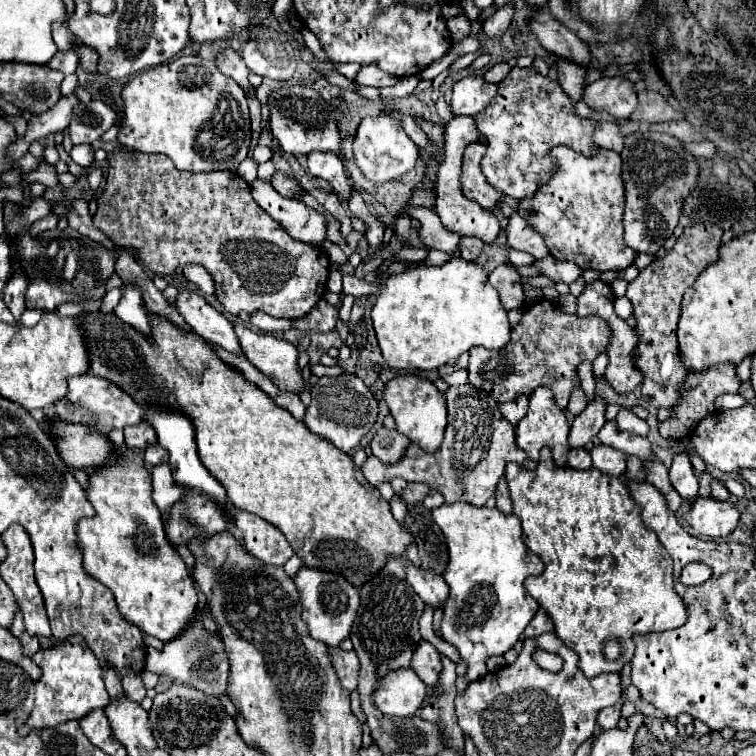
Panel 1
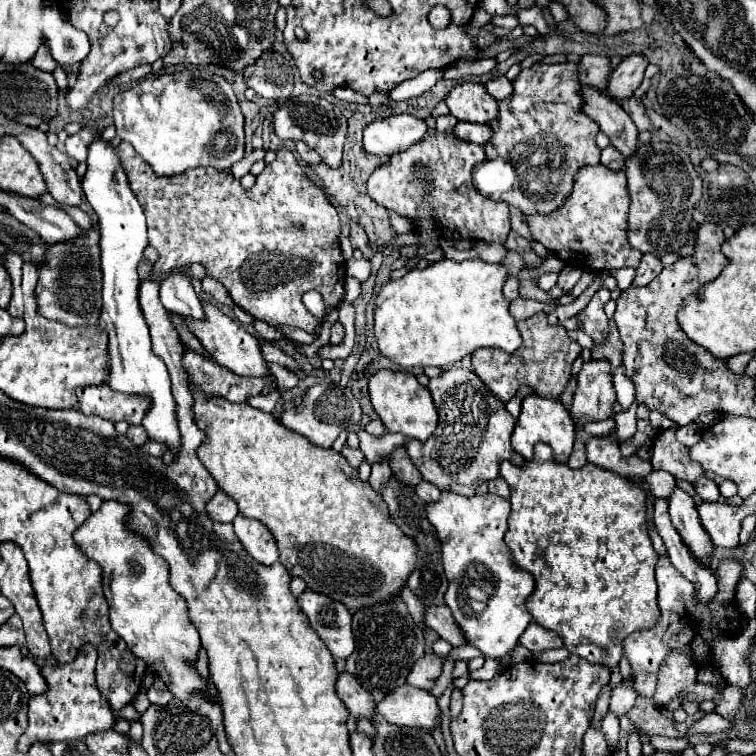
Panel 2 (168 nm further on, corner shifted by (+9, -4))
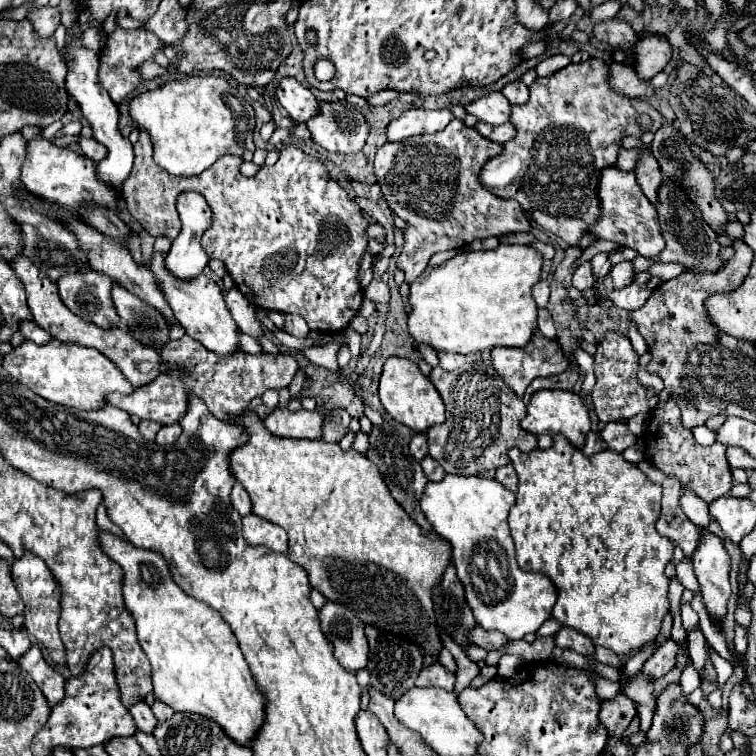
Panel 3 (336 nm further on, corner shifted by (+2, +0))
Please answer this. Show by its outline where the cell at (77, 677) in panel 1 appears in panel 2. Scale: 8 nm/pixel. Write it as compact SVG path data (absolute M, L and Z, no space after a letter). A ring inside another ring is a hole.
M84 646L84 652L80 652L72 662L68 664L46 664L40 668L48 690L42 694L36 694L28 702L28 728L18 740L18 750L24 752L30 748L30 744L36 742L56 742L56 740L74 740L74 738L84 738L86 734L100 732L100 730L110 730L114 726L114 714L110 706L102 700L96 680L94 680L94 666L96 666L96 650L94 646Z

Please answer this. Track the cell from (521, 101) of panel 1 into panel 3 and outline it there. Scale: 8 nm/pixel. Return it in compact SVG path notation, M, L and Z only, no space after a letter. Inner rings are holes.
M589 58L581 64L569 64L549 78L537 78L537 82L529 90L531 98L527 106L511 108L511 122L517 128L517 136L511 142L503 144L503 152L483 166L481 182L491 194L517 200L527 216L535 220L543 230L549 230L555 236L563 238L567 244L577 246L581 236L589 232L601 212L597 196L601 170L617 162L621 140L625 136L641 138L643 134L637 124L637 116L649 114L653 118L651 130L657 130L665 122L665 118L649 102L637 102L635 98L615 92L609 86L609 66L597 58Z

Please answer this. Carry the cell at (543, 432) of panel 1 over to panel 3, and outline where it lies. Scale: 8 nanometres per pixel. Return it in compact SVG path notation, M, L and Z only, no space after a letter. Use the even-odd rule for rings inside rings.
M539 390L531 396L531 402L527 406L527 416L521 420L521 426L537 436L539 448L549 448L553 444L551 434L563 434L571 444L575 444L575 448L583 448L589 432L589 412L577 392Z

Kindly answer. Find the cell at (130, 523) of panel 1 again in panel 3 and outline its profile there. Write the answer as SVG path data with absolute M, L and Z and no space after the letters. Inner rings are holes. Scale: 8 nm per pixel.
M101 530L101 548L125 572L123 580L125 606L135 618L139 644L151 662L151 680L155 698L171 706L175 712L201 714L211 718L239 746L247 746L249 742L253 742L265 720L265 704L263 704L265 696L259 692L255 678L239 650L239 644L233 638L233 632L227 626L227 622L221 618L221 614L215 612L211 606L203 604L201 600L183 594L183 590L173 582L167 570L167 562L163 562L161 554L155 554L151 550L139 550L137 546L131 546L131 542L117 538L105 530Z

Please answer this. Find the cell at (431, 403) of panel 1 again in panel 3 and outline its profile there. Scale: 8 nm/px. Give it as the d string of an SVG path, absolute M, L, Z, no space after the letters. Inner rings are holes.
M397 356L387 358L379 382L379 398L387 414L397 422L409 426L413 432L425 432L433 424L441 424L445 420L445 406L433 382L421 374L415 362L407 358L397 358Z

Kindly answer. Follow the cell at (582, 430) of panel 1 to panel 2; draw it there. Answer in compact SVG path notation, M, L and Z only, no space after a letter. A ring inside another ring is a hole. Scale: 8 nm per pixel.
M606 360L584 362L576 380L578 386L570 406L570 416L574 424L584 426L588 422L610 418L616 404L610 364Z

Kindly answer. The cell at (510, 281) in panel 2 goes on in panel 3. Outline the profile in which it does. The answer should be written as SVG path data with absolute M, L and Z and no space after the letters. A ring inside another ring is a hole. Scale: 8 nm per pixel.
M539 280L533 286L533 298L539 308L545 308L549 302L550 286L547 280Z

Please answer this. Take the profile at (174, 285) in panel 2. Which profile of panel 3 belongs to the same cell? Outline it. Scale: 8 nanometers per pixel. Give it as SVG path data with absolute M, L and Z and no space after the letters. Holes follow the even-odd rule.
M181 192L177 198L177 212L181 218L181 232L171 244L171 250L165 258L165 266L177 278L195 278L197 274L203 272L203 268L209 262L209 258L201 246L201 236L207 230L207 226L211 224L211 208L199 192Z

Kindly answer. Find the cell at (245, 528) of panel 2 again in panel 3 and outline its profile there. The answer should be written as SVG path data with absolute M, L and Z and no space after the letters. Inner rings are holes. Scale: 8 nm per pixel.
M255 514L243 518L243 534L249 544L261 544L281 554L287 552L287 532L269 520L257 518Z

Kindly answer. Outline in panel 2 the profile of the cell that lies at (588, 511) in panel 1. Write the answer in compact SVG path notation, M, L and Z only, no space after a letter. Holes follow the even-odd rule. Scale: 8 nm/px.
M542 442L534 446L534 458L524 466L514 466L504 460L500 464L500 476L508 482L512 494L506 544L516 564L528 570L536 580L534 592L526 598L528 612L540 626L560 632L570 652L586 658L590 664L616 668L622 658L620 642L636 630L654 628L660 616L654 578L658 554L646 532L646 494L626 478L598 466L586 464L580 470L572 470L566 464L556 464L550 446Z

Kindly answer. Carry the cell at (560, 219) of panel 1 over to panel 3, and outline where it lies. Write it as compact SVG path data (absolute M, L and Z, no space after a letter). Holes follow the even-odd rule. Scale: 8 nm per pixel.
M609 166L607 170L603 170L603 176L599 180L599 198L601 198L601 216L597 224L591 228L595 236L599 236L601 240L621 242L623 246L637 250L645 258L655 258L665 248L657 212L651 206L651 202L643 198L643 190L637 184L635 172L623 172L617 166Z

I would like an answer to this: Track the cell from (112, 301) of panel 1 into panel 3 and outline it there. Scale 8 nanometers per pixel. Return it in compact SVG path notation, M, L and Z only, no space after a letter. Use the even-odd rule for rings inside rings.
M27 340L19 348L15 348L11 354L3 356L3 366L11 378L25 384L35 394L67 408L99 410L105 406L107 394L133 392L131 382L123 378L121 370L107 356L103 356L95 348L87 348L79 344L63 344L59 340L53 340L47 346L39 346Z

